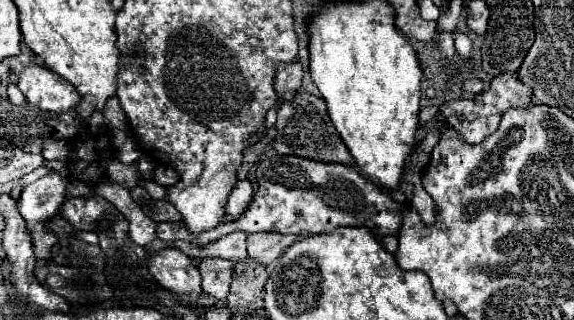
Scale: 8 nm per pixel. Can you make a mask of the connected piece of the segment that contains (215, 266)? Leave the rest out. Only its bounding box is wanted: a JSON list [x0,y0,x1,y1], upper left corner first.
[199,258,235,298]

